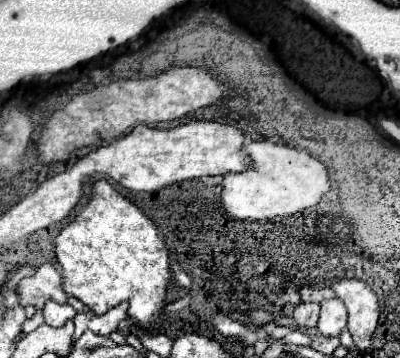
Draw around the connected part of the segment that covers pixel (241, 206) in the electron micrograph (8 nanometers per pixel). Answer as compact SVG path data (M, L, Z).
M247 142L243 152L251 156L251 166L237 174L223 174L221 206L239 220L265 220L289 216L315 206L329 192L327 168L305 150L273 142Z

